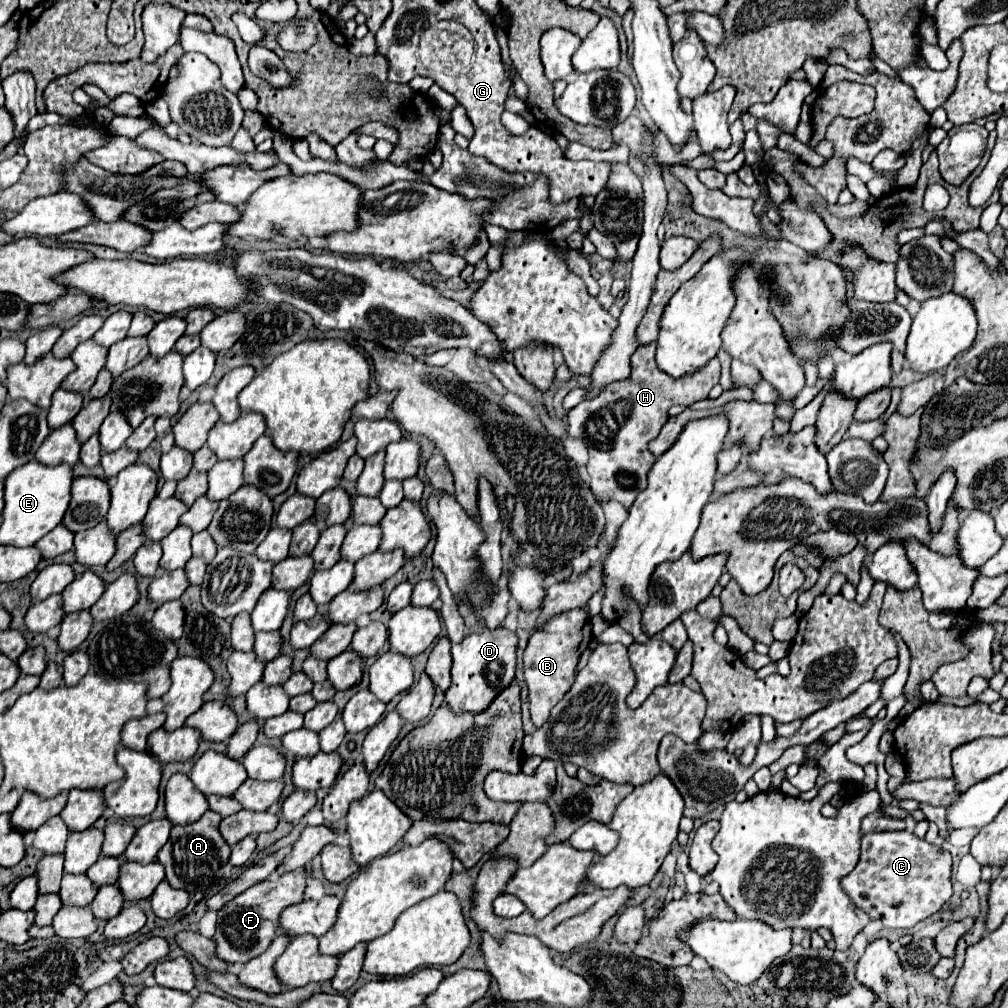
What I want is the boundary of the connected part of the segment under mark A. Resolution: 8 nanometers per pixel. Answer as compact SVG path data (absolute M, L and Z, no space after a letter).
M216 812L202 814L200 820L186 826L174 826L170 832L168 842L158 852L158 862L166 870L166 880L172 884L172 888L182 888L186 892L196 890L210 890L212 886L220 884L226 872L230 872L230 846L224 842L224 838L218 832L218 822L222 818Z

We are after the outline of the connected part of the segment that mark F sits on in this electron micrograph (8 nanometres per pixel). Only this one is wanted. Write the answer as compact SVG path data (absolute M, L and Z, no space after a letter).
M306 868L298 872L286 872L276 880L262 880L260 884L254 884L224 904L224 908L218 910L218 928L212 938L216 942L216 956L226 962L248 962L260 956L278 934L278 918L282 910L290 904L302 902L306 882L310 878L312 874Z

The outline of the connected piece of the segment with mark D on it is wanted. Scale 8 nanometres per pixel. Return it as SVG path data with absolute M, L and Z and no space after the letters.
M480 622L480 630L468 634L460 644L452 644L452 686L446 692L444 702L454 712L480 712L484 710L502 688L506 688L516 672L518 634L500 626L490 630Z

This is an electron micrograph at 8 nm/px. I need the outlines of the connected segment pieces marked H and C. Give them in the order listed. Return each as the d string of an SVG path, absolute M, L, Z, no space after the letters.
M656 342L638 348L632 356L632 372L628 380L608 384L608 388L604 388L594 400L580 402L568 412L568 434L584 440L588 446L590 460L586 470L590 476L592 494L604 502L616 500L626 508L630 508L636 496L644 490L646 474L656 462L648 450L648 442L658 436L660 428L668 420L670 406L692 406L694 402L704 400L712 386L720 380L718 358L700 368L700 372L692 372L692 376L672 380L672 376L664 376L664 372L656 368L654 352Z
M906 830L874 832L862 836L860 862L840 884L870 920L880 920L884 928L912 928L936 914L952 896L952 856Z

